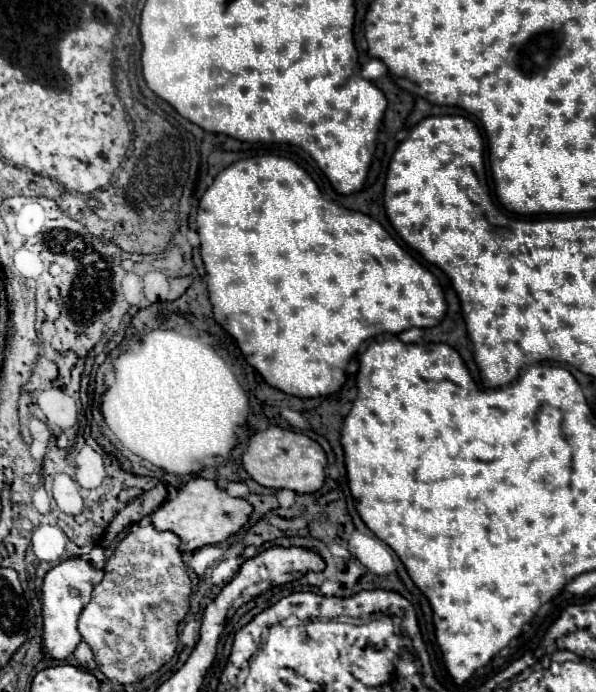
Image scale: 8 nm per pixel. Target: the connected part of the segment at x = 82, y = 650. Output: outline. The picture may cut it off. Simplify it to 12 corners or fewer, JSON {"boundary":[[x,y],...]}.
{"boundary":[[82,641],[74,657],[80,667],[94,671],[94,663],[90,647]]}

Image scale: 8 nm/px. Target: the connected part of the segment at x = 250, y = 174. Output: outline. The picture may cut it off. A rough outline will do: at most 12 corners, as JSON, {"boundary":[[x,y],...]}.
{"boundary":[[280,155],[198,205],[214,319],[324,397],[438,279]]}

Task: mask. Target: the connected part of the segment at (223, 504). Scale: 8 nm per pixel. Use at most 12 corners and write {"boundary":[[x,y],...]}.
{"boundary":[[194,477],[150,521],[190,553],[238,533],[254,509]]}

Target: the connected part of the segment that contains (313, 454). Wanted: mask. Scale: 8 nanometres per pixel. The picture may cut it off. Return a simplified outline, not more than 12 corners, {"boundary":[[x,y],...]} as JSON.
{"boundary":[[272,425],[242,463],[264,487],[314,493],[328,457],[308,435]]}

